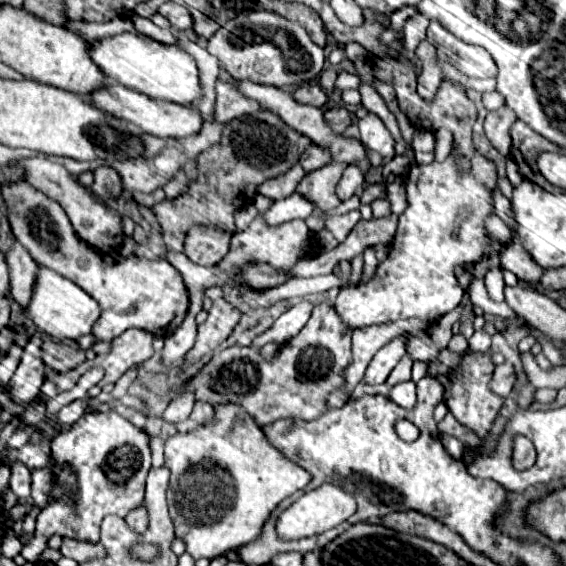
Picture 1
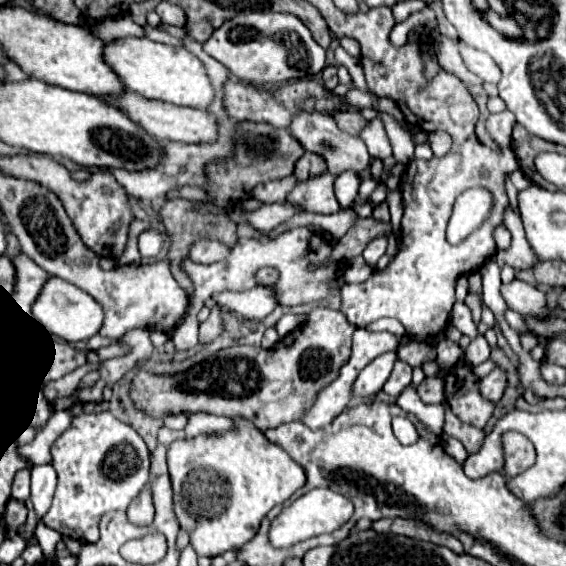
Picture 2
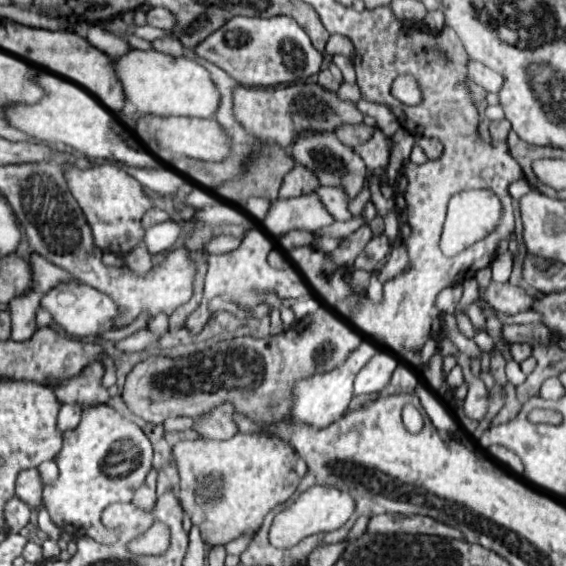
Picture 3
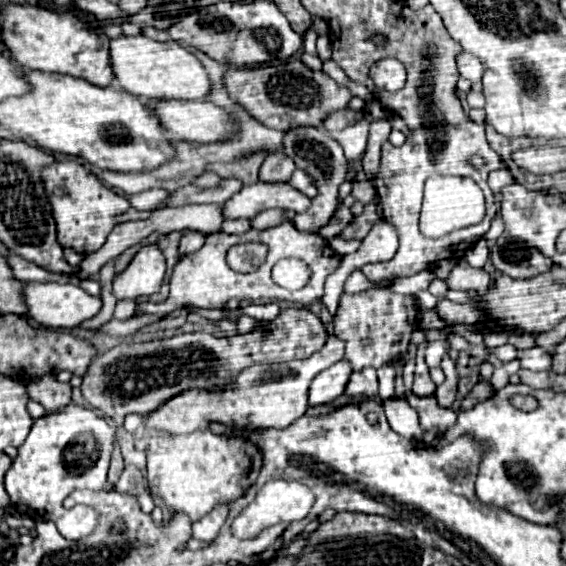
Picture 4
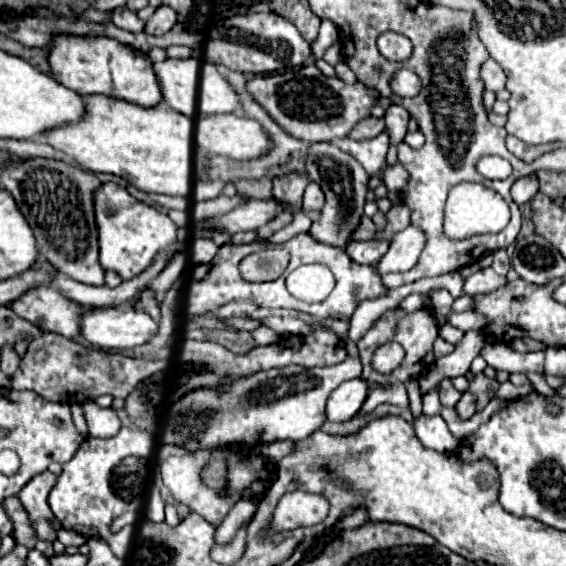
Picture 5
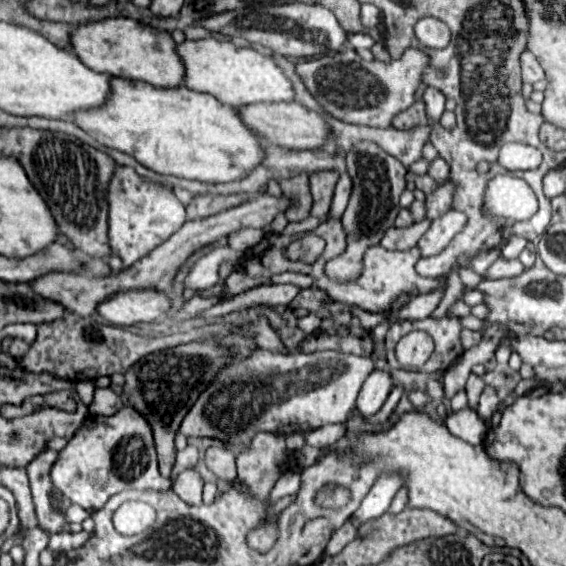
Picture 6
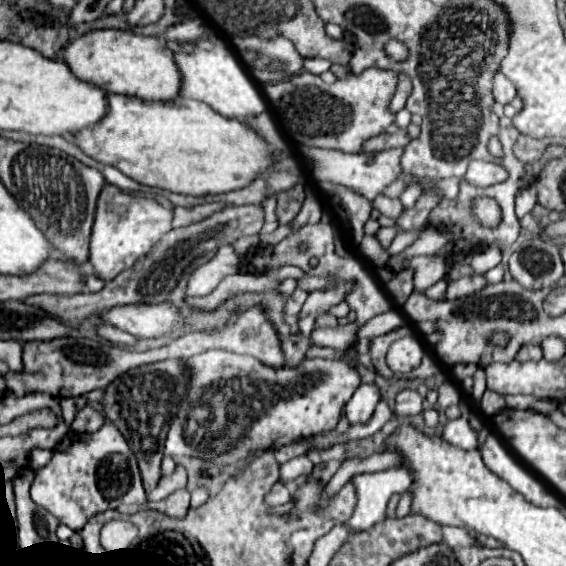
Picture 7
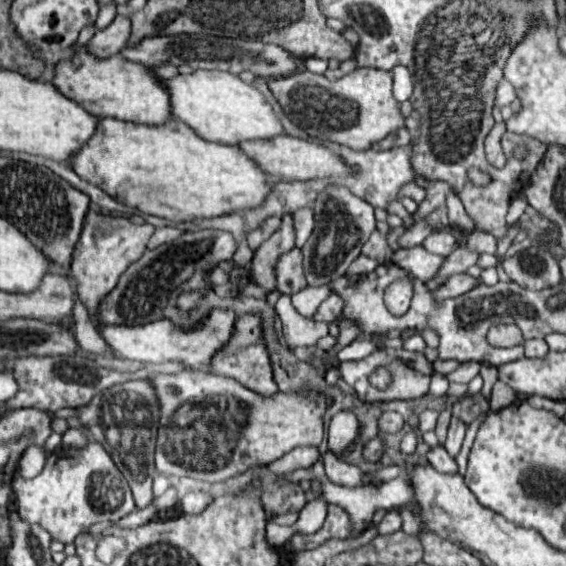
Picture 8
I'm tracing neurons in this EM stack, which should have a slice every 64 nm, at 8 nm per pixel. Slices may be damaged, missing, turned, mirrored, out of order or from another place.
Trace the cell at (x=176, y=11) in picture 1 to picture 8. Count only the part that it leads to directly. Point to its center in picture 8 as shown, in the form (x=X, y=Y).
(x=106, y=43)

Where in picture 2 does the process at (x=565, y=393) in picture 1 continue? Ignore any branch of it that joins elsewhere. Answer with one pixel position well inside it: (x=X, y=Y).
(x=557, y=403)

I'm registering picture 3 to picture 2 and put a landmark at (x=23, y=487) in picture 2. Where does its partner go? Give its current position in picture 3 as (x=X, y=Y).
(x=26, y=483)

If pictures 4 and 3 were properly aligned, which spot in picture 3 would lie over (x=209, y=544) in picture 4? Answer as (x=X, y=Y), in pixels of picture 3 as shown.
(x=247, y=553)

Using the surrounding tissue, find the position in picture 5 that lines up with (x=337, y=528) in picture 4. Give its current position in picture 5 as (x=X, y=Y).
(x=360, y=537)

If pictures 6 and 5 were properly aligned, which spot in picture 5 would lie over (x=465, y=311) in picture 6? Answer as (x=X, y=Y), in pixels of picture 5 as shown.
(x=437, y=323)

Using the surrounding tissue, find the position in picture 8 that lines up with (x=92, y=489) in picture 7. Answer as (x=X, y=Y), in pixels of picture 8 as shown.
(x=83, y=502)

